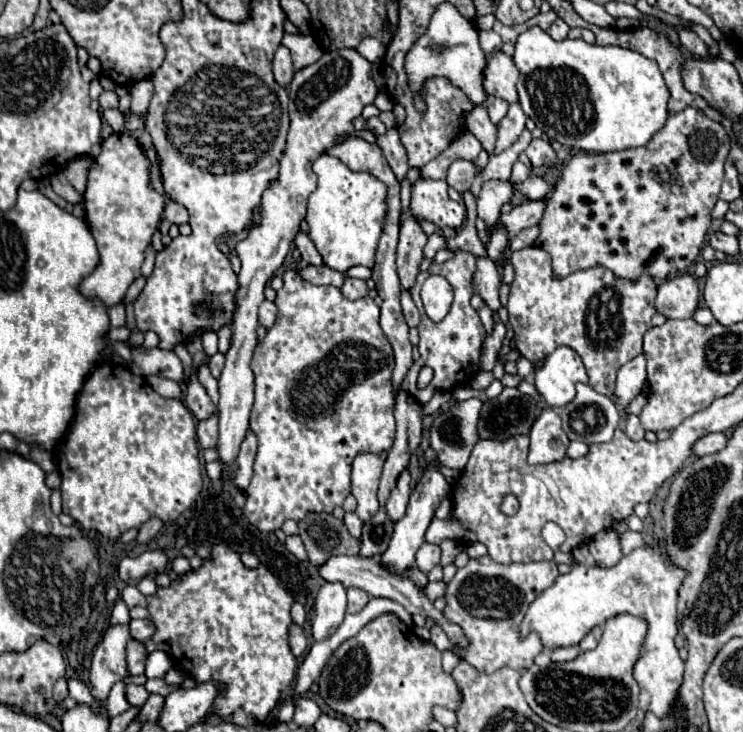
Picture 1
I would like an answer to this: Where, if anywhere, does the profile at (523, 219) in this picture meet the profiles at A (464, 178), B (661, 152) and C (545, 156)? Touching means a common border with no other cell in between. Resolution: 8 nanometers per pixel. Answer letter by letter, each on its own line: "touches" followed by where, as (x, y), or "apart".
A: apart
B: touches (543, 211)
C: apart

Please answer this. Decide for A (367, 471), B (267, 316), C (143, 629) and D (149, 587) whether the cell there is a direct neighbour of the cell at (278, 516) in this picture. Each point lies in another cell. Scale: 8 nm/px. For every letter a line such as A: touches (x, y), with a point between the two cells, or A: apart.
A: touches (353, 460)
B: touches (276, 314)
C: apart
D: apart

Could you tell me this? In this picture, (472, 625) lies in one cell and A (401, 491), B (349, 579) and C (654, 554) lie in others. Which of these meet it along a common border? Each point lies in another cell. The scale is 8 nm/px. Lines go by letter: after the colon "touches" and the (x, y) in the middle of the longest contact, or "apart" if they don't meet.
A: apart
B: touches (459, 627)
C: touches (527, 610)

